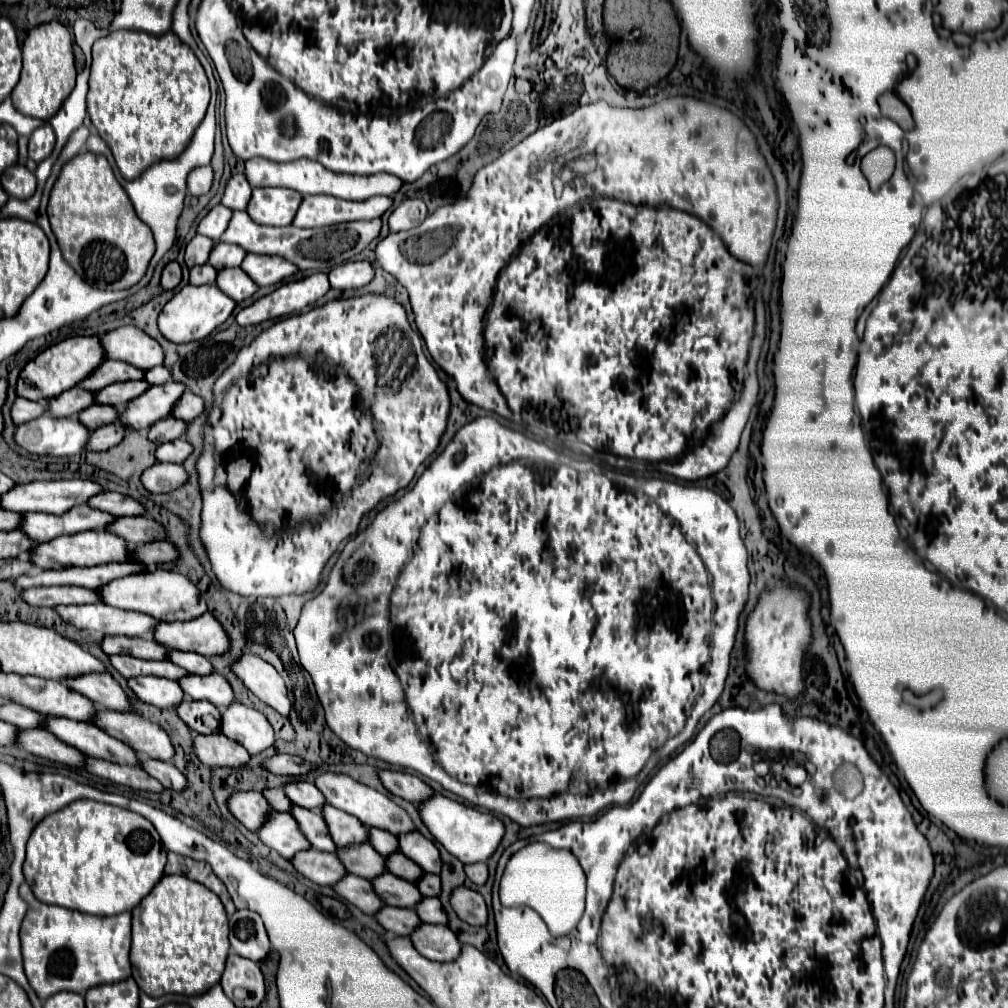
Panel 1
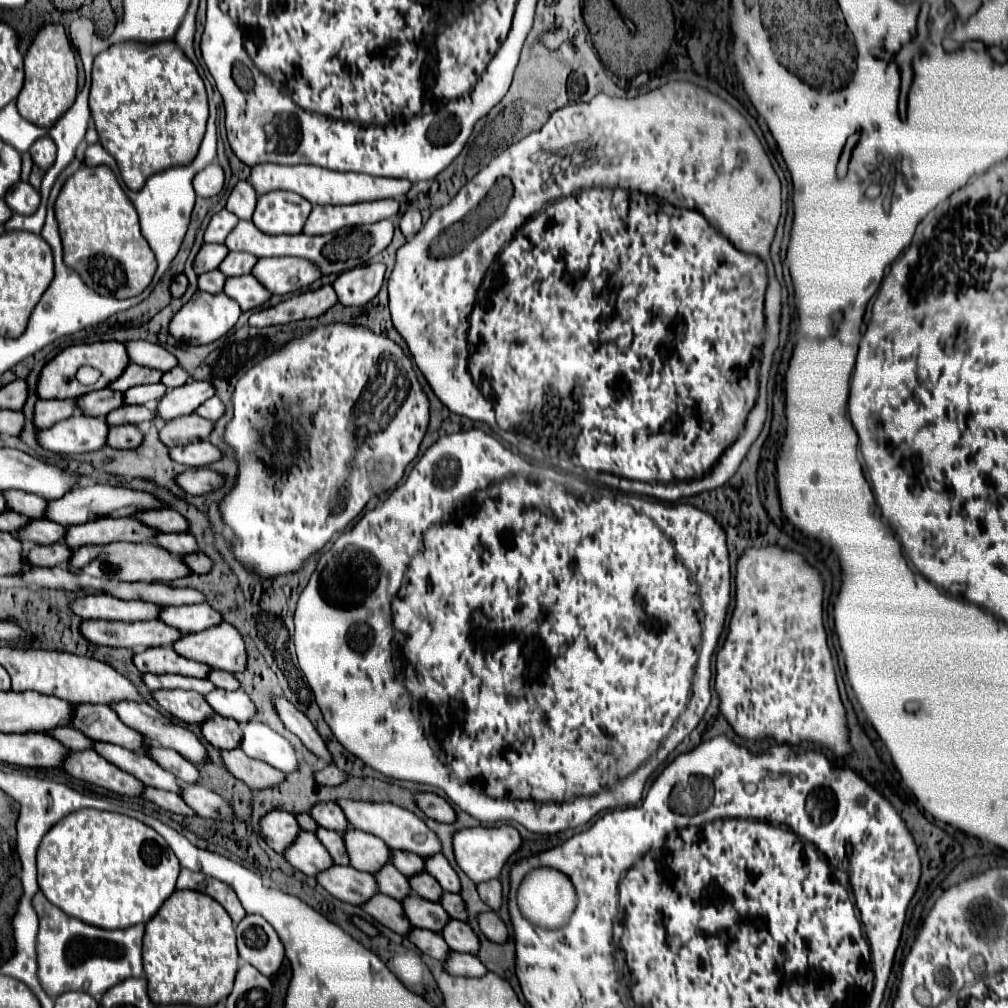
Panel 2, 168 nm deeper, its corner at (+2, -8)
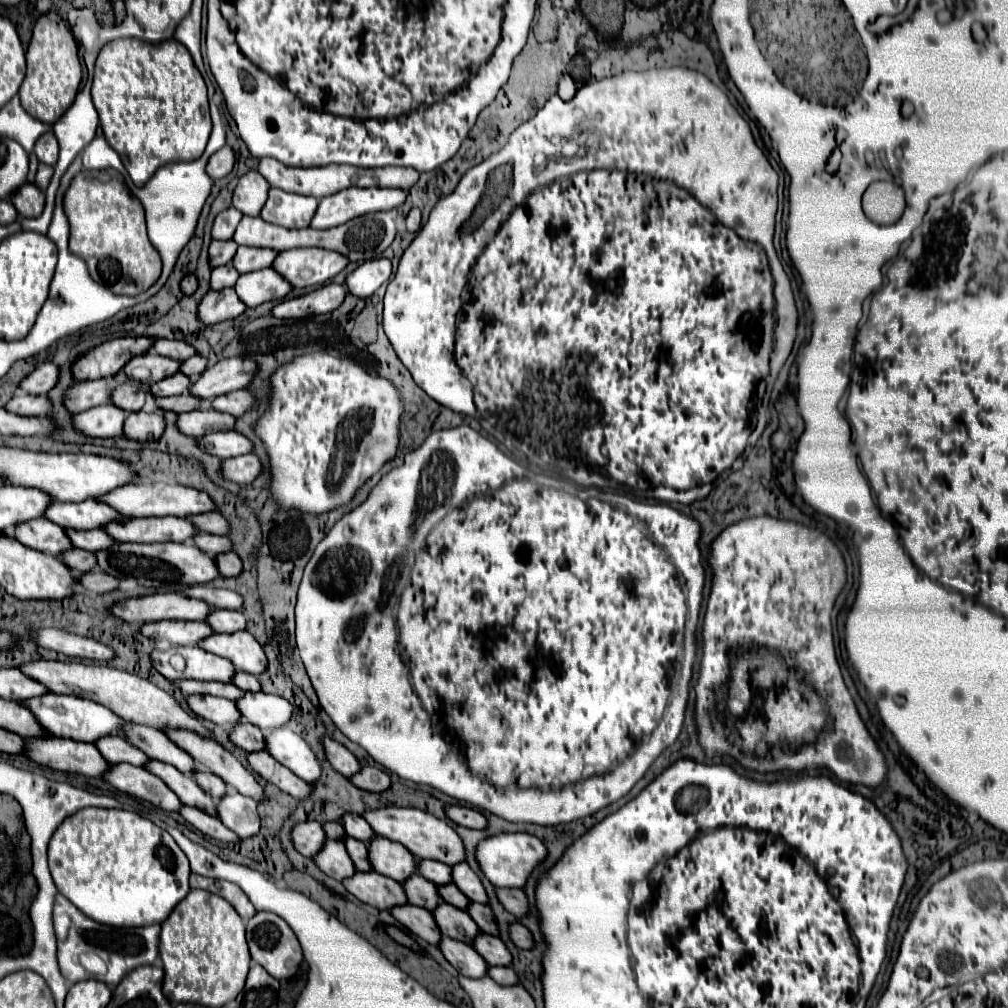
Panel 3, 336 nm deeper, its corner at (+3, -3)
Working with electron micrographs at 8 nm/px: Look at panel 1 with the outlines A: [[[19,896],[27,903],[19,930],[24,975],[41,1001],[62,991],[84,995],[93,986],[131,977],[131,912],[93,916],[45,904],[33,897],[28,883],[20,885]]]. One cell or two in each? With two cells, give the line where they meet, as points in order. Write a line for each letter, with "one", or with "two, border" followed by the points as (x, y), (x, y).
A: one

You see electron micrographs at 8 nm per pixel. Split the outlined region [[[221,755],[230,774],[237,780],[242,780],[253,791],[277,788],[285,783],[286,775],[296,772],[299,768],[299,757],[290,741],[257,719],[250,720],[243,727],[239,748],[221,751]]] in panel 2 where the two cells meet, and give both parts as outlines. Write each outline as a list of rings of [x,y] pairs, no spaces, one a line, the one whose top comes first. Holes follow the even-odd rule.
[[[257,719],[250,720],[243,727],[242,743],[239,747],[250,758],[266,762],[286,775],[299,768],[299,757],[290,741]]]
[[[240,747],[221,751],[221,755],[230,774],[242,780],[253,791],[277,788],[286,781],[286,773],[274,769],[266,762],[250,758]]]

